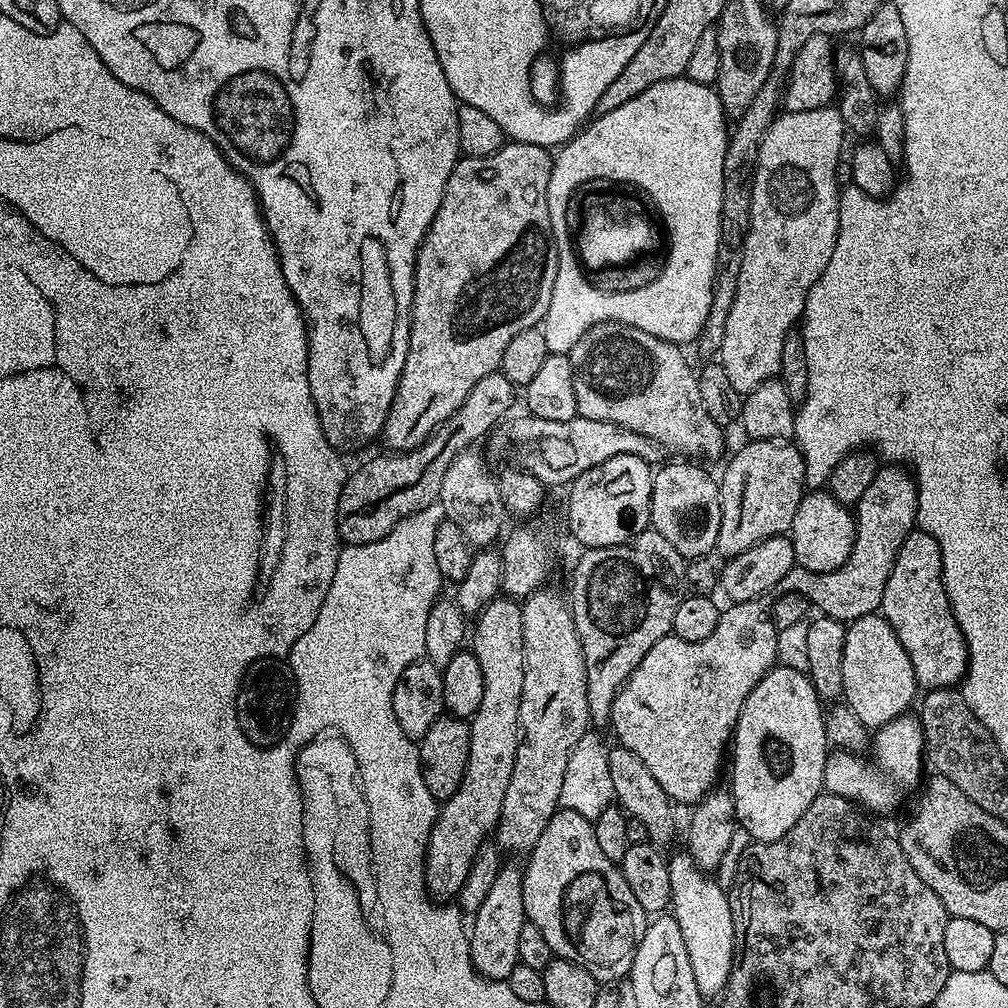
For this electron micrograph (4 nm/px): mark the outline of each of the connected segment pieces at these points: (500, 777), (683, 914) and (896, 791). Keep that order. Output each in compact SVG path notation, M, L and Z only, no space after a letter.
M503 594L491 600L475 617L474 627L470 632L470 650L478 658L478 666L482 666L482 706L478 706L476 713L470 717L470 758L466 762L462 786L458 786L452 797L439 805L437 820L424 855L427 893L440 902L459 897L462 882L466 882L466 874L470 874L470 866L478 850L496 831L496 823L500 821L502 814L502 802L506 798L506 786L510 786L510 774L514 770L514 758L520 745L520 703L524 677L521 605Z
M686 850L668 856L668 869L672 883L670 912L676 917L678 930L682 930L682 942L686 942L686 954L690 954L690 970L694 970L694 982L698 982L701 996L719 997L730 978L736 959L736 931L729 893L709 873L701 871Z
M905 714L897 720L886 722L875 729L870 740L871 748L872 764L867 764L863 755L855 752L833 751L826 762L824 788L865 809L888 812L891 808L898 807L904 796L910 795L912 791L913 795L921 787L924 768L926 769L926 753L924 731L919 719L915 715Z

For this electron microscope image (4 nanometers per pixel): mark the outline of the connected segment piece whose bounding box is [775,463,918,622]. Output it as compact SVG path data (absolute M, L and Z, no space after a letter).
M889 463L877 467L874 482L866 486L866 494L854 505L856 537L850 550L850 558L833 572L811 572L794 567L786 578L778 582L775 591L802 594L809 605L822 616L851 622L880 612L882 594L886 594L886 582L890 582L890 570L894 570L894 558L902 550L902 542L917 527L918 490L916 477L907 467Z

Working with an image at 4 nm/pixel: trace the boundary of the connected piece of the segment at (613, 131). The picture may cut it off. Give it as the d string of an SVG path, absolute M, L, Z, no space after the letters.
M685 75L675 76L672 80L654 82L654 86L642 90L642 94L630 98L630 102L622 102L618 110L599 113L595 119L563 145L552 161L550 186L546 186L544 201L550 210L553 237L569 235L568 203L585 186L593 182L619 182L633 188L641 188L646 194L650 194L652 201L660 207L660 219L666 229L664 269L657 280L652 280L641 288L628 288L625 292L607 292L604 288L595 288L584 277L585 269L571 243L557 243L554 248L550 306L544 311L542 321L548 351L552 354L571 352L578 338L586 334L586 330L602 322L634 326L638 330L646 330L646 334L654 334L654 338L688 346L691 340L693 343L699 337L706 322L706 314L710 312L712 283L716 280L724 189L724 155L728 149L730 135L730 124L725 117L722 102L713 85L699 84Z

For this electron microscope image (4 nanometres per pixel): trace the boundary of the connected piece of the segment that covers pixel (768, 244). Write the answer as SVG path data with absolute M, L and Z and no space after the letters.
M835 106L815 108L814 110L802 110L801 112L785 111L777 115L776 121L770 126L766 138L762 138L762 146L758 150L756 159L756 172L752 176L752 201L750 202L750 218L748 219L748 233L744 239L744 247L740 253L740 273L738 274L738 290L734 294L734 306L730 306L730 314L726 314L726 335L722 338L722 346L718 353L718 363L726 370L730 378L730 386L734 386L747 394L762 382L779 377L780 363L782 362L782 342L786 342L789 332L793 331L792 324L801 319L806 306L806 298L809 290L818 282L822 270L826 270L826 262L830 262L830 254L834 254L834 242L838 242L838 218L840 217L840 193L842 185L837 179L837 173L842 165L840 151L844 148L844 136L846 129L840 109Z

